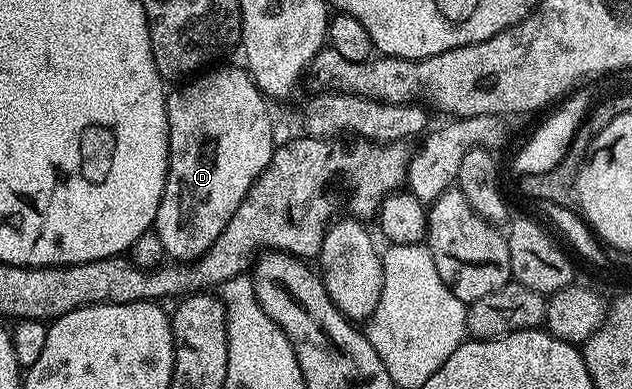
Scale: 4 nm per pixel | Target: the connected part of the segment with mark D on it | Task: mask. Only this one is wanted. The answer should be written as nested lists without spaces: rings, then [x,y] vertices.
[[[215,66],[213,69],[210,69],[210,70],[215,69],[215,71],[207,70],[205,73],[202,73],[202,74],[207,73],[207,75],[199,74],[197,77],[194,77],[194,78],[199,77],[199,79],[191,78],[189,81],[186,81],[186,82],[191,81],[191,83],[183,82],[181,85],[178,85],[178,86],[183,85],[183,87],[178,87],[175,89],[175,91],[171,90],[169,94],[167,94],[166,96],[166,112],[168,113],[168,133],[170,134],[170,164],[168,165],[168,173],[166,174],[166,184],[164,185],[164,193],[160,197],[160,205],[156,209],[156,217],[154,218],[154,225],[152,229],[160,237],[160,245],[164,245],[164,249],[166,250],[167,256],[169,256],[171,260],[177,261],[179,263],[185,263],[187,265],[193,263],[194,260],[200,258],[200,256],[204,254],[204,252],[208,250],[209,247],[212,245],[212,241],[216,241],[216,237],[220,237],[220,233],[224,229],[224,225],[228,225],[228,221],[232,221],[232,213],[236,213],[236,209],[240,209],[240,205],[244,201],[244,197],[247,195],[248,192],[250,192],[250,190],[252,189],[252,185],[260,177],[260,173],[264,173],[264,169],[268,165],[268,161],[270,161],[274,156],[274,149],[276,146],[276,140],[274,140],[274,123],[272,120],[270,120],[269,109],[266,108],[266,106],[268,106],[267,100],[264,98],[262,94],[262,90],[259,87],[257,87],[256,84],[254,83],[254,78],[251,77],[250,72],[243,69],[241,66],[238,66],[239,68],[238,67],[217,68],[217,67],[218,66]]]

